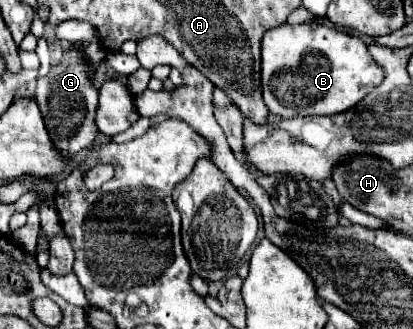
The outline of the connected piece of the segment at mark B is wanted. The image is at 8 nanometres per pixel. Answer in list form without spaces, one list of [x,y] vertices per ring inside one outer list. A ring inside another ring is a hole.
[[[280,25],[270,29],[262,41],[262,95],[270,113],[284,119],[298,115],[336,115],[356,105],[382,81],[382,69],[374,63],[362,39],[326,25]]]

